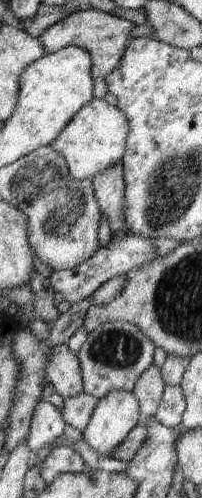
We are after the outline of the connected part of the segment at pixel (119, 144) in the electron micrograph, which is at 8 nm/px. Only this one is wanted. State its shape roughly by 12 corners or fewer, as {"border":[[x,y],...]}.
{"border":[[93,97],[51,147],[82,180],[122,161],[125,114]]}

